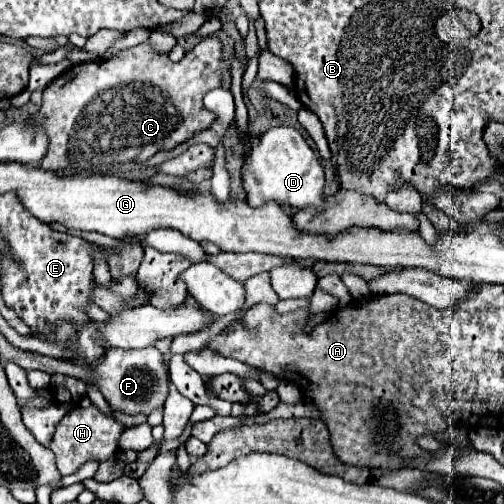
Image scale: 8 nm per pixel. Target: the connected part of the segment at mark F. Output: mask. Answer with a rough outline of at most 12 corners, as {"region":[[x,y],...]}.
{"region":[[156,347],[108,349],[94,385],[126,413],[168,397]]}

